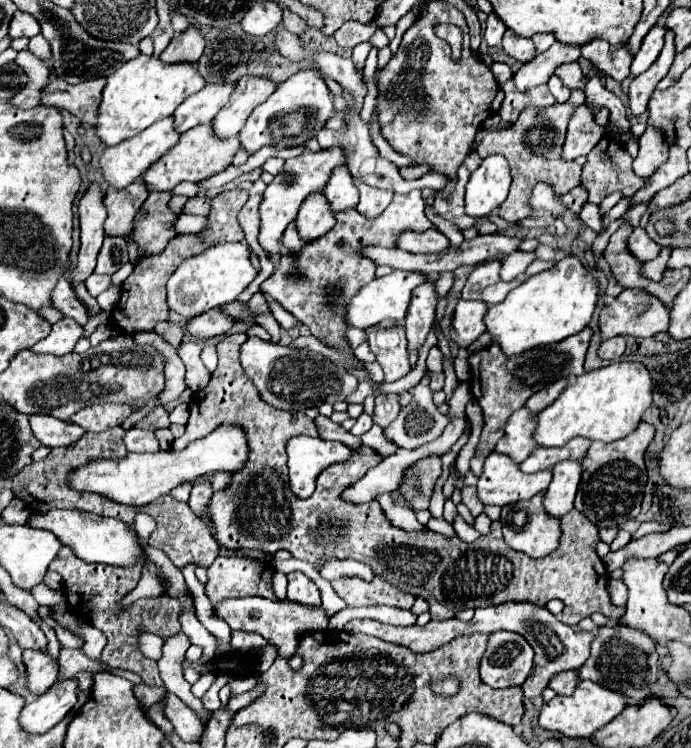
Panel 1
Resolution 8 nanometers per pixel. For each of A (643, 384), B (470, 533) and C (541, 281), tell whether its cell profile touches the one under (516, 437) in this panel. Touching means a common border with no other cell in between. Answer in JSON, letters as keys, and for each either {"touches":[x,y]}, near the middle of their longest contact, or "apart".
{"A":{"touches":[534,430]},"B":"apart","C":"apart"}

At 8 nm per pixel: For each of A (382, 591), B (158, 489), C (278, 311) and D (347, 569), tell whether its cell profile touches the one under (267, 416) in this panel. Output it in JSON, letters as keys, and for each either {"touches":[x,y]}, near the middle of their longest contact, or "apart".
{"A":{"touches":[397,587]},"B":{"touches":[213,430]},"C":"apart","D":{"touches":[349,559]}}

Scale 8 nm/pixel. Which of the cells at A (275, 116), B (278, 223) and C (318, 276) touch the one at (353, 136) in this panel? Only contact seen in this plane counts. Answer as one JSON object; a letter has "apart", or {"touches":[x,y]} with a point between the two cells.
{"A":{"touches":[333,105]},"B":{"touches":[342,149]},"C":{"touches":[408,192]}}

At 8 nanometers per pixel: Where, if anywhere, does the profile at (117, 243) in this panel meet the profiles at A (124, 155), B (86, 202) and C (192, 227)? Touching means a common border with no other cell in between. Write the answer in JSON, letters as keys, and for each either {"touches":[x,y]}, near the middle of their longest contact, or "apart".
{"A":"apart","B":{"touches":[98,253]},"C":"apart"}

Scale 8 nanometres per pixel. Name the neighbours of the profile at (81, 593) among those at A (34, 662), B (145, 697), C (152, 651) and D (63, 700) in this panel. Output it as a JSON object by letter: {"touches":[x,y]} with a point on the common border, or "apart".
{"A":"apart","B":{"touches":[152,685]},"C":{"touches":[139,647]},"D":"apart"}

